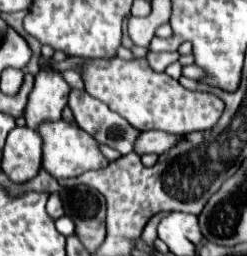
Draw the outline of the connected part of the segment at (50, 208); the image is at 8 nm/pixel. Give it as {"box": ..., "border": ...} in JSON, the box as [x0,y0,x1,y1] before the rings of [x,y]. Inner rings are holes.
{"box":[47,195,65,219],"border":[[[51,195],[51,197],[49,197],[49,201],[47,201],[47,213],[49,213],[53,219],[63,217],[65,213],[59,195]]]}

